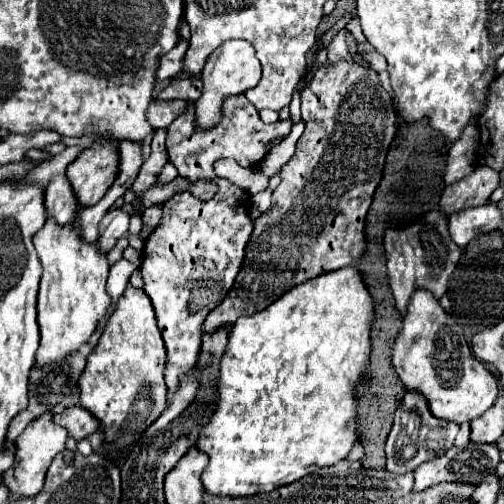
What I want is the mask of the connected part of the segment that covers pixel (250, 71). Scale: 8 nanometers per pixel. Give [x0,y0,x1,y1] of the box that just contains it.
[195,40,261,130]

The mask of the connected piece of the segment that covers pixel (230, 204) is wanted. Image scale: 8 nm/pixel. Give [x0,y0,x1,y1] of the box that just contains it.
[141,178,253,390]

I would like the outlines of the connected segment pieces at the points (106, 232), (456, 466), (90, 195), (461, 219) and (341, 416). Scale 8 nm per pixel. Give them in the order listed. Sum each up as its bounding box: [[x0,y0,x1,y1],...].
[[97,208,131,252],[413,446,499,492],[67,142,119,206],[449,204,501,248],[195,266,373,498]]

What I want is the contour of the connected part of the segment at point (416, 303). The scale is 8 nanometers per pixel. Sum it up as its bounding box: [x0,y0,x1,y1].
[391,290,499,422]

